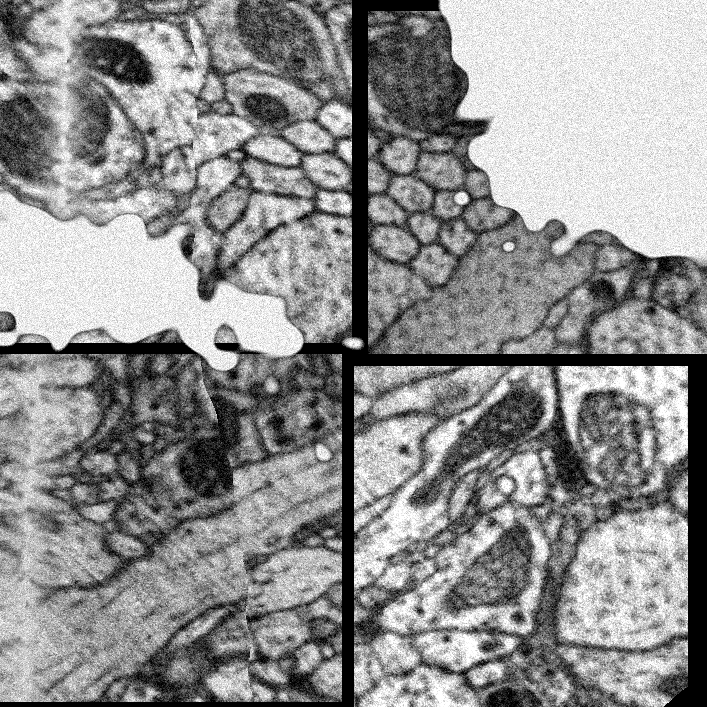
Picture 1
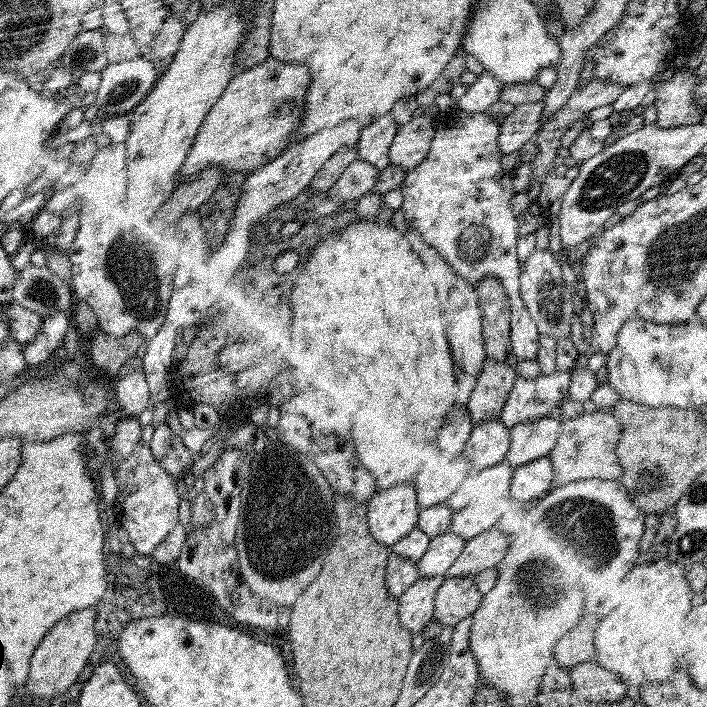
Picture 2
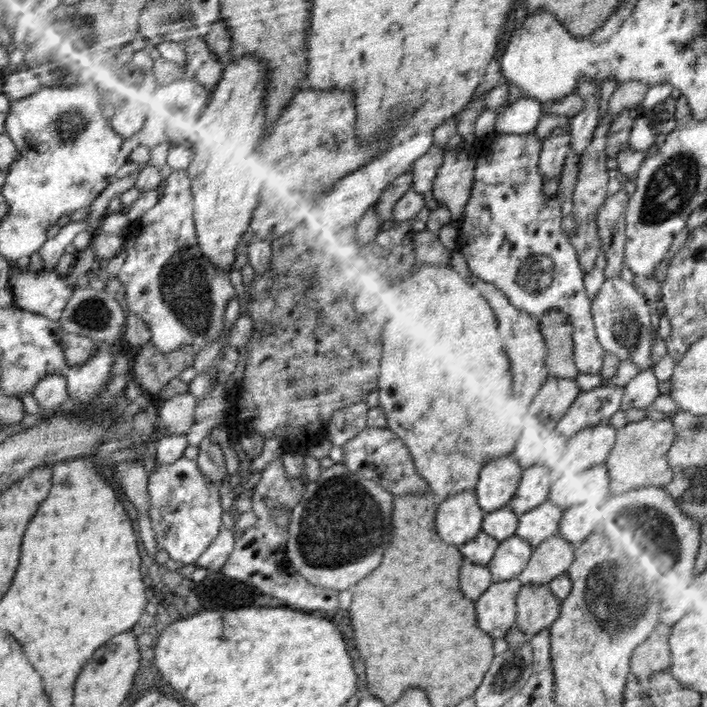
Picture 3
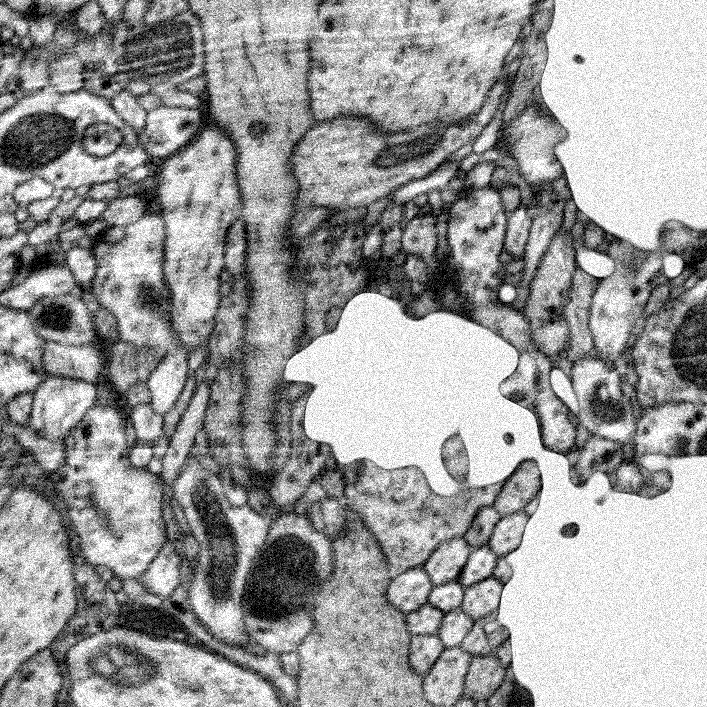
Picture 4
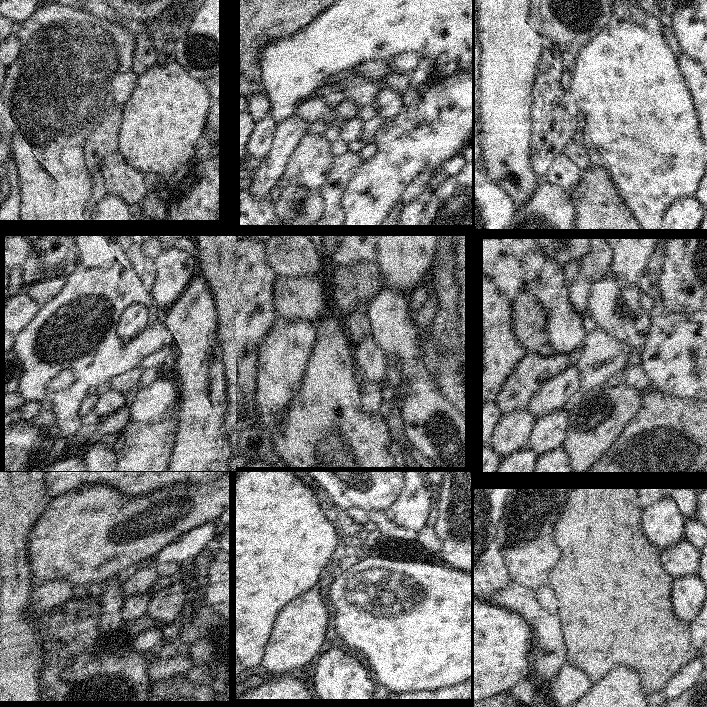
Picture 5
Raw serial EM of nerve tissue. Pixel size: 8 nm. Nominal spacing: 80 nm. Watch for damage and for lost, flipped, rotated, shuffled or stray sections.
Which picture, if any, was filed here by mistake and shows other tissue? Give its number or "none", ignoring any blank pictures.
none

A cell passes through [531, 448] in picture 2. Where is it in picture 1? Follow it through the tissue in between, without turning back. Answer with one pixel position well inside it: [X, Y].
[309, 136]

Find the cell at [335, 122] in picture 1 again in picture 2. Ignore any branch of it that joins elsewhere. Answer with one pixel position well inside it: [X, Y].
[530, 481]

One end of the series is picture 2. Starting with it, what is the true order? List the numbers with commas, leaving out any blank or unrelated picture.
2, 3, 4, 5, 1

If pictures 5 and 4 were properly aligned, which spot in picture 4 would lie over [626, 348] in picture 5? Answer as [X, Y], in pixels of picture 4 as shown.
[619, 445]

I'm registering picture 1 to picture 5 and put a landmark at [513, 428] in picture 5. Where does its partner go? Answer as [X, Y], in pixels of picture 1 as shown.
[319, 174]

